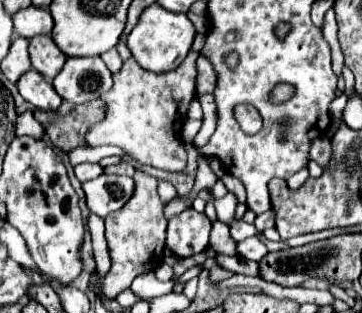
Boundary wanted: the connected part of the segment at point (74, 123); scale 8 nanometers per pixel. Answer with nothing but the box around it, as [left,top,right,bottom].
[33,99,103,153]

